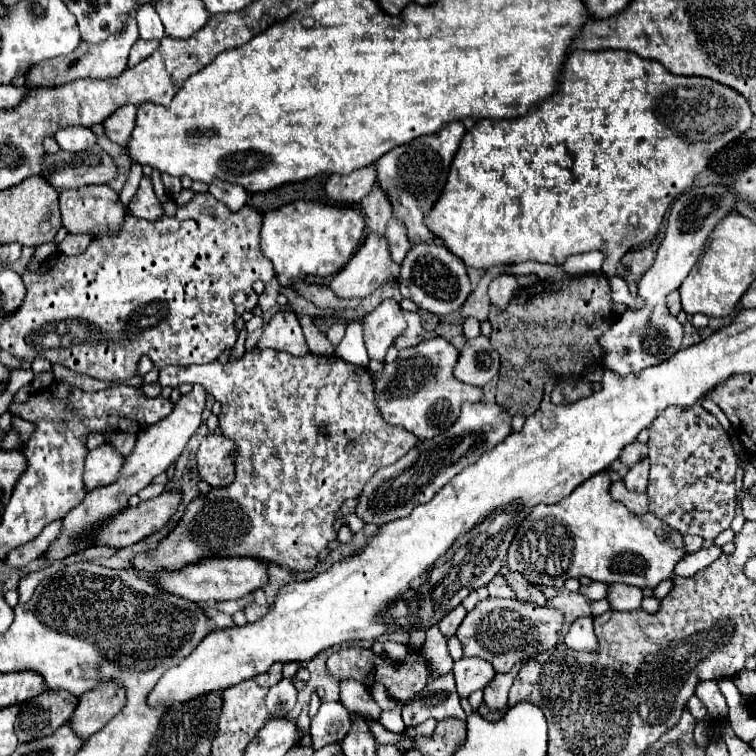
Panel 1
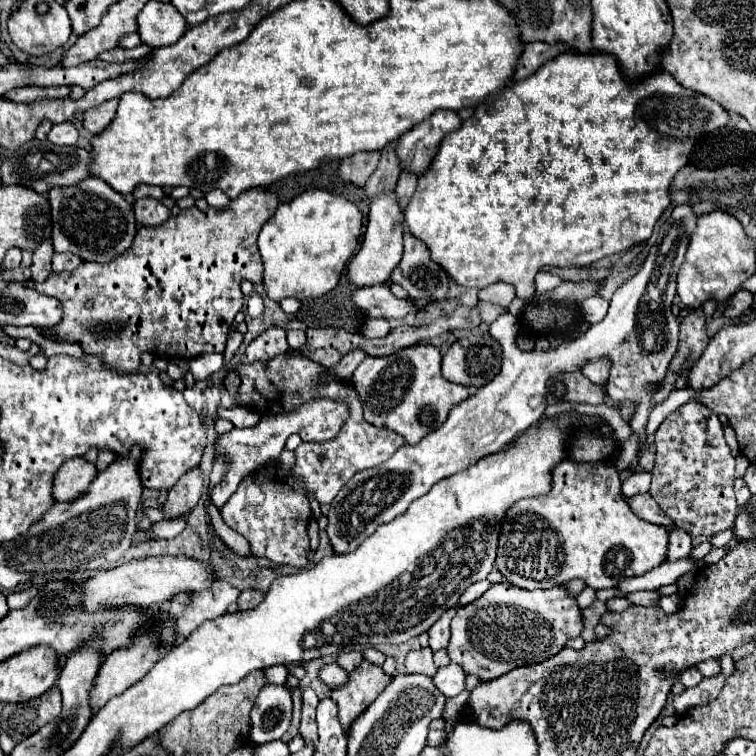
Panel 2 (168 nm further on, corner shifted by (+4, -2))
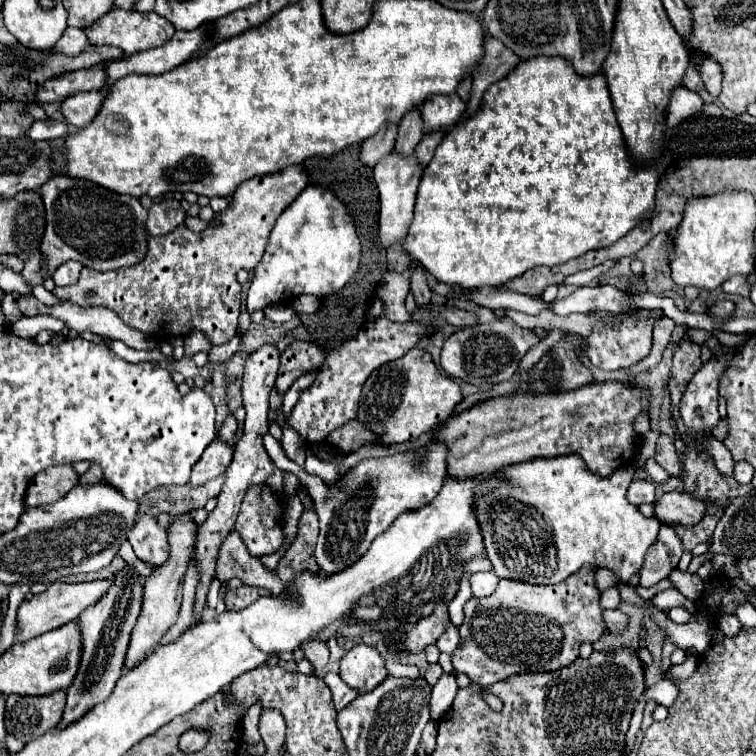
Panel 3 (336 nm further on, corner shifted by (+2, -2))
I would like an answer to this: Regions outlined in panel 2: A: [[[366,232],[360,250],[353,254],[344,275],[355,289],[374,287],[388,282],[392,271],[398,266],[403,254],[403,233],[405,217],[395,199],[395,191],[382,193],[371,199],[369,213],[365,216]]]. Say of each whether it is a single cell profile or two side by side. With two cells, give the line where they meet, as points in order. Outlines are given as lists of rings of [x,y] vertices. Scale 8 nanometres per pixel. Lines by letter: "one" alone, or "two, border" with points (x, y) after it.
A: one

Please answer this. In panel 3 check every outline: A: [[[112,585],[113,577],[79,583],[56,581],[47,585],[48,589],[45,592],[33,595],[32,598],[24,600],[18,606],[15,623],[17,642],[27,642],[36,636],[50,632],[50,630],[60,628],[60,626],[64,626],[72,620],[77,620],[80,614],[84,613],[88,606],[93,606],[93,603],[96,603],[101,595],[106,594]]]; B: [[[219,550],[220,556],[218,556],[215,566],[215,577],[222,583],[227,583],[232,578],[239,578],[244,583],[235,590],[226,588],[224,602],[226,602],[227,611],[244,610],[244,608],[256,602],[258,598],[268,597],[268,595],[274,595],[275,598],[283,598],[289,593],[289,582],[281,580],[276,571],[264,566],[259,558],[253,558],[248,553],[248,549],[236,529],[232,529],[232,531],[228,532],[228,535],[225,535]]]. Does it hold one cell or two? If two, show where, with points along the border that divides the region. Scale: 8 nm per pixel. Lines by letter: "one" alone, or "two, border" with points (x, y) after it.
A: one
B: two, border (244, 584), (264, 587), (271, 594)

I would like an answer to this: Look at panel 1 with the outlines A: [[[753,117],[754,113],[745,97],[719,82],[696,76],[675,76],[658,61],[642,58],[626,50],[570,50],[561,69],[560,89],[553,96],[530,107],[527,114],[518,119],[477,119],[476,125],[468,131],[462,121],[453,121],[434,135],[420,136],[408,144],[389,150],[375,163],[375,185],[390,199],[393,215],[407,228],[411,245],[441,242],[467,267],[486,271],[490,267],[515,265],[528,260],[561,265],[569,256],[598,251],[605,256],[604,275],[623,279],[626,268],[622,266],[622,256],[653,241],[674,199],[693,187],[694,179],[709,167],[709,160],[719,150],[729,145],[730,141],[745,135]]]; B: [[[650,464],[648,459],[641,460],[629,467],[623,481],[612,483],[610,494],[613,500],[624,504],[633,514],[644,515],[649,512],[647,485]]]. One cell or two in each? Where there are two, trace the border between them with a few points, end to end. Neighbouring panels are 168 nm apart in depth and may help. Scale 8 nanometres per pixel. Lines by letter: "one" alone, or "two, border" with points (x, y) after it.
A: two, border (466, 131), (451, 159), (443, 188), (424, 215), (423, 224), (440, 241)
B: two, border (623, 480), (623, 484), (628, 489), (646, 493)

